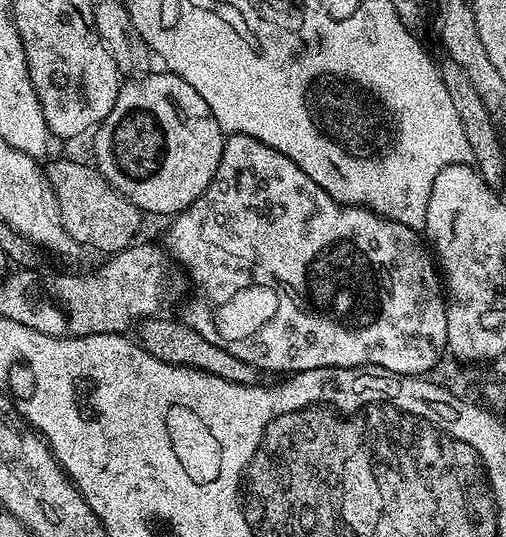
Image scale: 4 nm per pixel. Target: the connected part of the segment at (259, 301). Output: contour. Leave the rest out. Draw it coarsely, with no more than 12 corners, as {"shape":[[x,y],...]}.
{"shape":[[230,134],[167,229],[181,319],[254,369],[427,375],[416,230]]}

